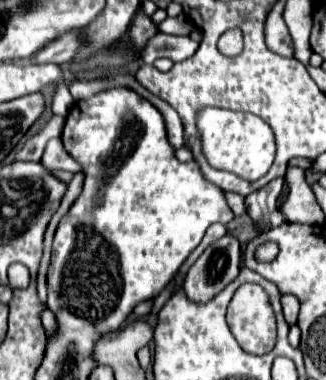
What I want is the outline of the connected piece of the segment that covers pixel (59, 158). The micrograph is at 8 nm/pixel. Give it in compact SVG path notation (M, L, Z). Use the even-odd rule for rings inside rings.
M53 138L47 144L41 162L45 162L49 166L49 170L69 170L69 172L81 172L83 170L83 166L73 156L67 154L67 150L61 144L61 138Z

